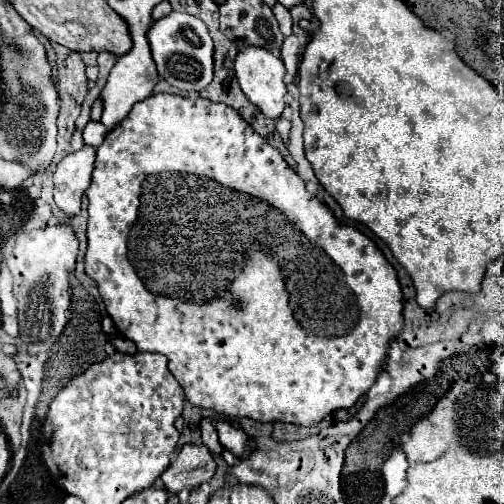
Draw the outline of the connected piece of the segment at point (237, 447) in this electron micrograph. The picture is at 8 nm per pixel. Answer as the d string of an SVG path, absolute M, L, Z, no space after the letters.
M225 419L217 421L217 433L219 433L219 443L225 449L229 449L235 457L241 457L241 453L245 451L247 435L241 429L235 429L233 425L229 425Z

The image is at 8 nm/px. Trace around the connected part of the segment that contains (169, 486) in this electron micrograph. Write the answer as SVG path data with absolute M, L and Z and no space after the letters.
M183 445L177 459L161 475L165 489L169 493L179 493L181 489L195 489L215 475L215 461L205 445Z

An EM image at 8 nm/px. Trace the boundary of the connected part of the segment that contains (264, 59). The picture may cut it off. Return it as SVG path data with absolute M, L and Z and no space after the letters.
M249 45L249 47L243 47L237 57L235 57L235 77L241 85L241 91L247 95L247 99L259 107L261 113L265 113L267 117L271 119L277 119L281 117L283 109L285 109L285 83L283 83L283 77L285 77L285 65L279 57L275 57L269 49L265 47L255 47L255 45Z

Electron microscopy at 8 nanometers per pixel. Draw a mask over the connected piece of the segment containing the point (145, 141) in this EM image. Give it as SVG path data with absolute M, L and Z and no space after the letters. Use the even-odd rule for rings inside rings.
M169 93L151 95L145 101L135 103L131 113L113 131L109 131L105 141L97 147L93 181L87 187L85 195L89 199L89 225L87 225L89 245L85 253L85 273L97 281L99 293L117 331L127 339L131 339L139 351L165 355L169 359L169 371L183 387L185 399L191 401L193 405L213 409L227 417L249 417L261 423L283 421L283 423L297 423L297 425L313 425L335 409L353 407L357 399L365 395L367 389L373 385L379 369L383 367L389 341L395 339L397 333L401 331L403 295L401 295L395 269L387 263L383 253L369 237L365 237L361 231L353 227L335 223L331 209L307 191L305 183L287 165L281 153L275 147L271 147L265 139L261 139L233 107L205 101L205 99L169 95ZM251 249L255 251L263 249L267 255L273 257L273 261L279 263L279 269L285 279L285 289L289 293L289 303L287 303L287 293L281 285L281 273L277 271L277 265L273 265L269 257L249 257ZM181 297L193 297L195 305L185 305Z

